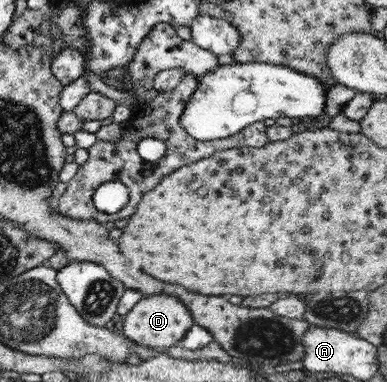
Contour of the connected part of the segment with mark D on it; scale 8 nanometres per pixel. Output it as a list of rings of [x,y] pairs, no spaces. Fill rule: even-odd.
[[[159,294],[159,296],[141,298],[127,314],[117,320],[117,330],[121,336],[135,345],[163,351],[177,345],[191,324],[193,324],[193,320],[191,320],[187,308],[181,302],[177,302],[177,298]]]

